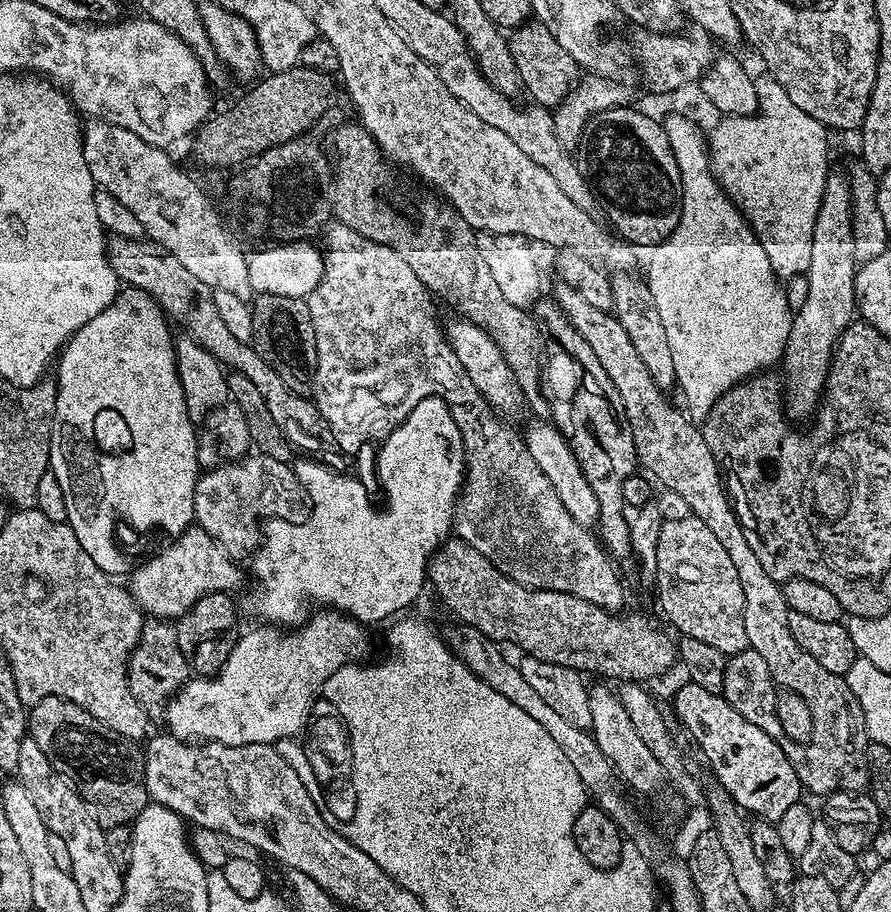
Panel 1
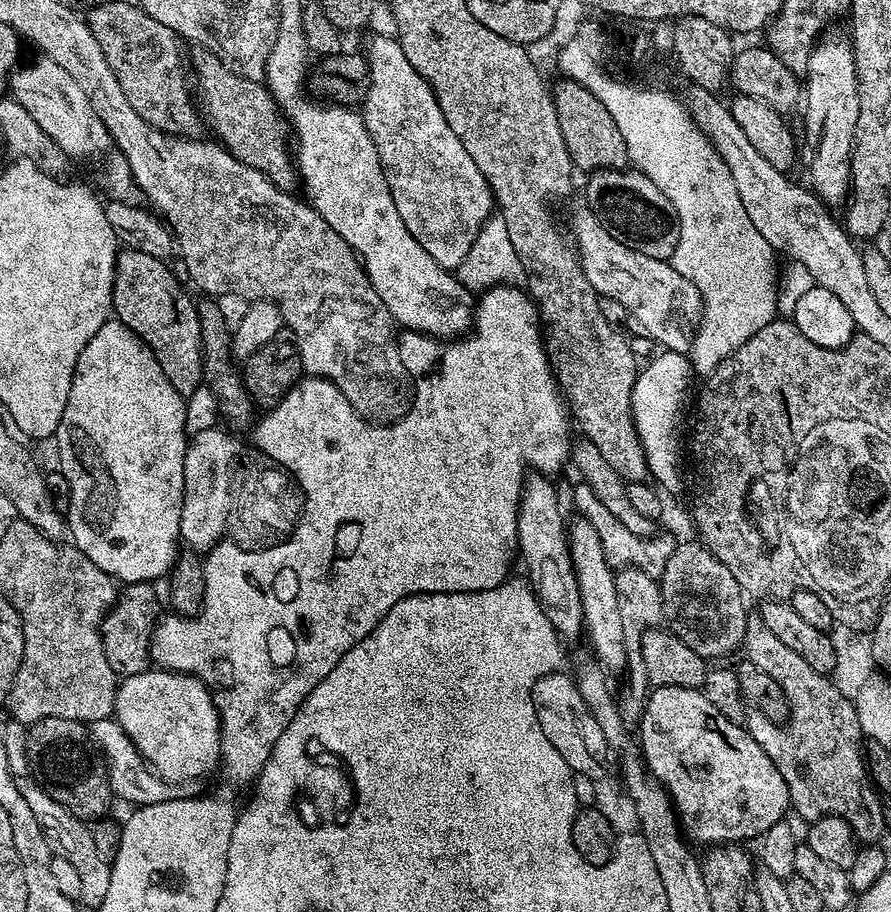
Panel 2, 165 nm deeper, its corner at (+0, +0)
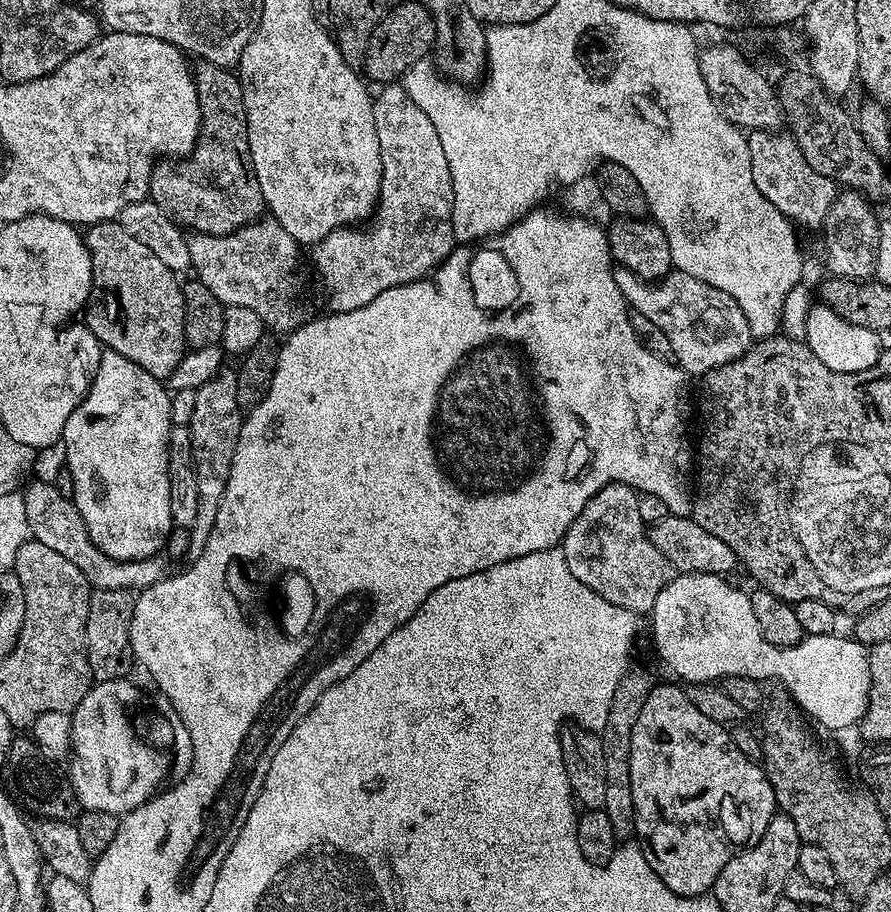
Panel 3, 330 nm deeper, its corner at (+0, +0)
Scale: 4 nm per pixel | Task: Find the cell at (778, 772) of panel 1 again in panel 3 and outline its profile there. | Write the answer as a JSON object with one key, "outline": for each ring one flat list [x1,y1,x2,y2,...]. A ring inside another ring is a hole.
{"outline":[[657,683,646,698,642,710,638,710,638,722,634,722,634,730,630,734,630,786,636,815,635,839,642,845,644,856,660,881,679,896,703,896,711,893,718,874,722,874,722,866,726,866,726,862,730,862,730,858,734,858,741,848,760,840,762,834,766,834,766,826,770,826,773,816,778,812,775,792,763,767,757,761,746,758,746,754,742,754,742,750,734,746,732,733,725,725,714,722,714,718,706,718,706,714,702,714,702,710,698,710,698,706,688,700,687,691,683,687,675,688,672,684]]}

